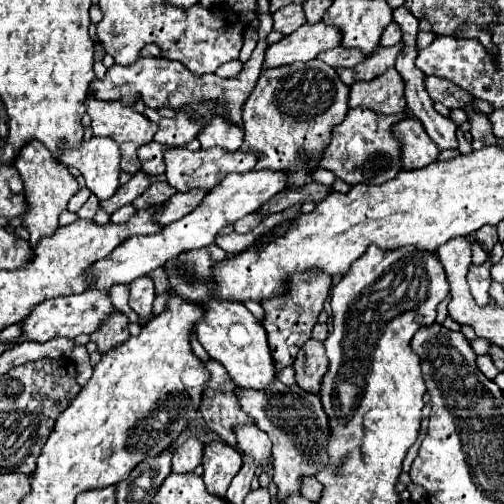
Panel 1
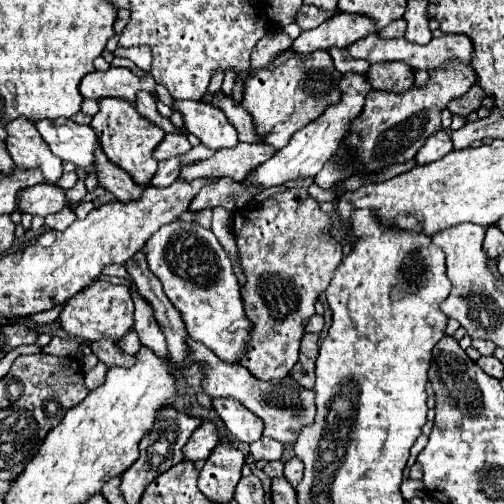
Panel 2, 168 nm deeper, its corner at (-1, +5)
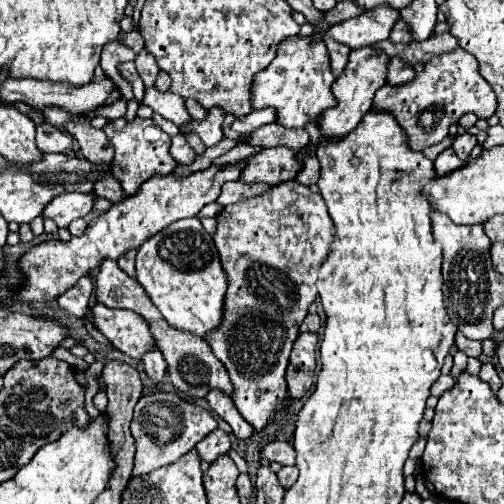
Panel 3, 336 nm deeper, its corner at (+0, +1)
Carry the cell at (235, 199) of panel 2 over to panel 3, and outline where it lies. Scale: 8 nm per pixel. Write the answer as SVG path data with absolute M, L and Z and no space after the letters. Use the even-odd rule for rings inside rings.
M227 182L221 190L221 196L217 198L217 202L221 206L229 206L229 204L235 204L235 202L241 202L249 196L255 196L255 186L251 184L245 184L245 182Z

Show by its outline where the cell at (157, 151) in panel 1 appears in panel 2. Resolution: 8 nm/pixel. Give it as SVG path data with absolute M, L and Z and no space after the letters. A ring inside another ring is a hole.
M166 134L164 140L154 150L154 160L166 160L172 156L182 156L190 150L190 142L184 134Z

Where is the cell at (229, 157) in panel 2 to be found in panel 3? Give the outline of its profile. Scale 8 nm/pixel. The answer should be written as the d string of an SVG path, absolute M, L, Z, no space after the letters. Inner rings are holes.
M285 146L265 148L259 154L245 160L247 166L243 168L243 182L261 182L261 184L281 184L285 180L297 178L303 170L303 164L297 164L297 152Z

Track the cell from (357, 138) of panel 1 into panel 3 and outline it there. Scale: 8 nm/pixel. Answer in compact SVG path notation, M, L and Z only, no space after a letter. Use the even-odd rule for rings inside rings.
M463 48L433 56L411 82L403 86L385 84L373 98L373 106L381 110L391 110L401 128L409 136L411 150L425 150L431 144L441 142L449 136L449 126L457 124L463 114L477 114L487 120L495 114L497 96L487 80L479 74L477 60Z

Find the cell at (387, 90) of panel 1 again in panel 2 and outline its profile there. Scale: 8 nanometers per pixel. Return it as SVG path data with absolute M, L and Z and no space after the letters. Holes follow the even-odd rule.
M380 62L372 64L366 80L372 84L374 90L382 92L394 92L402 94L414 86L414 74L412 68L404 62Z

